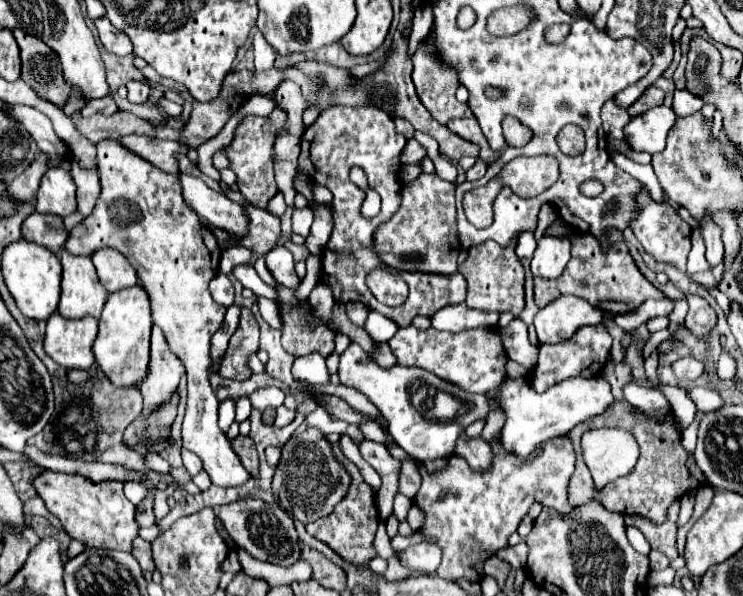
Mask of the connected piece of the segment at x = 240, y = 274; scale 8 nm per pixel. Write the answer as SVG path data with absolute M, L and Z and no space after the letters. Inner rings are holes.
M239 264L239 266L233 268L233 276L235 276L245 288L253 290L253 294L257 294L257 296L265 296L265 298L271 298L277 306L281 306L281 304L279 304L279 298L277 298L277 290L275 290L273 286L267 286L267 284L257 276L257 272L253 270L253 266Z

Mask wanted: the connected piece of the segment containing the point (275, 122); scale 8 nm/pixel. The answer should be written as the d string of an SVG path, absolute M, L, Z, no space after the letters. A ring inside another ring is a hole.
M275 108L271 116L247 116L237 126L233 142L227 146L227 156L231 160L231 170L237 174L237 186L239 192L257 208L267 208L269 198L277 192L277 184L273 178L273 164L271 164L271 152L275 144L275 134L285 128L285 112L281 108Z

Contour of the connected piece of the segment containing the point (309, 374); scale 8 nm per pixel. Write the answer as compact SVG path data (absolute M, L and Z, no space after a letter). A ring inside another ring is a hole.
M311 352L309 356L297 356L293 364L293 378L297 380L309 380L311 384L329 384L329 372L325 366L325 358L317 356L317 352Z

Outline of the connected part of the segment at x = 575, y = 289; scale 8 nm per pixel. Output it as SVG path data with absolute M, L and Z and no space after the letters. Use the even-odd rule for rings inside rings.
M575 234L571 238L571 260L565 266L565 272L561 274L561 278L557 280L535 280L535 304L539 308L547 306L551 300L565 296L565 294L573 294L579 296L583 300L587 300L589 304L593 304L595 308L599 308L601 312L609 312L609 314L627 314L637 310L645 300L655 298L655 300L663 300L667 298L659 288L655 288L635 266L625 242L617 242L609 248L609 252L605 252L601 248L601 242L591 236L591 234Z

